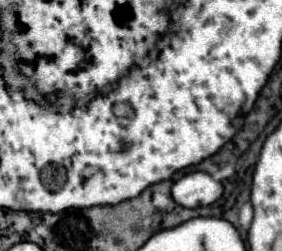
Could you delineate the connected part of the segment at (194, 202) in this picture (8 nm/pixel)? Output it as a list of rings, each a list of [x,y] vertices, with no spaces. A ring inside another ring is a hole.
[[[190,172],[172,186],[172,198],[184,208],[198,208],[216,202],[222,196],[222,184],[206,172]]]

